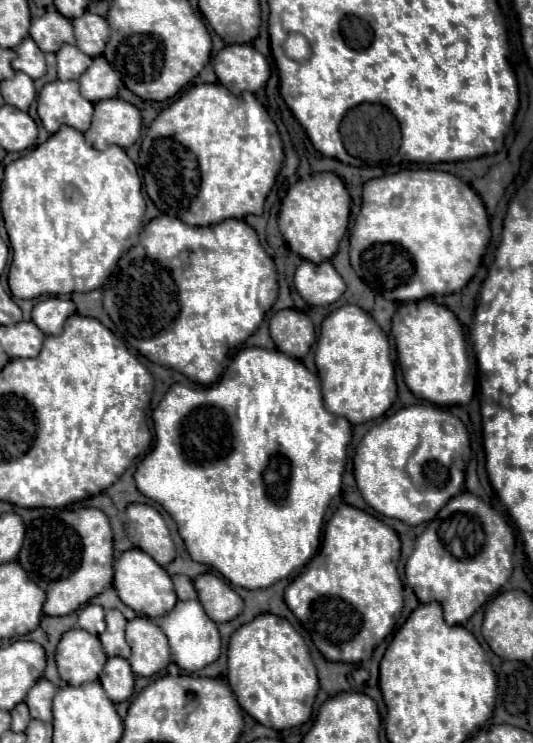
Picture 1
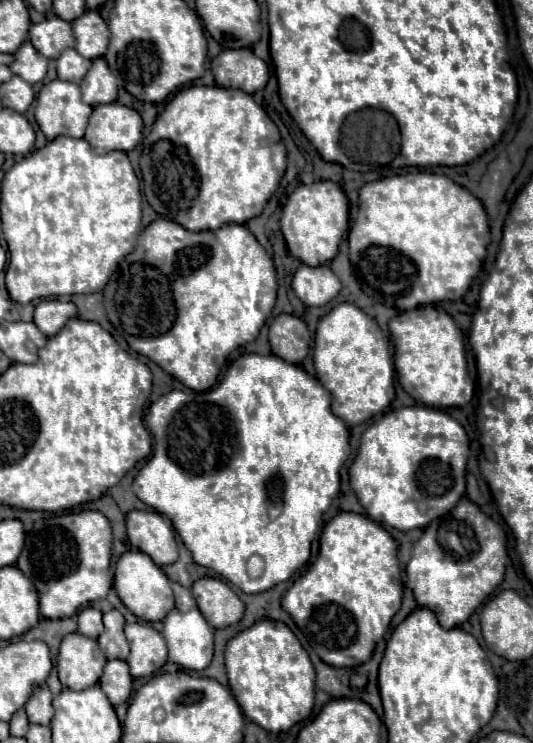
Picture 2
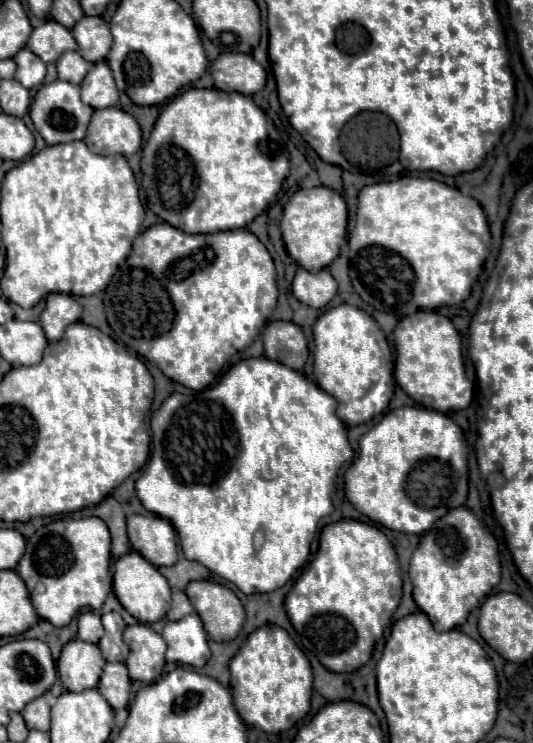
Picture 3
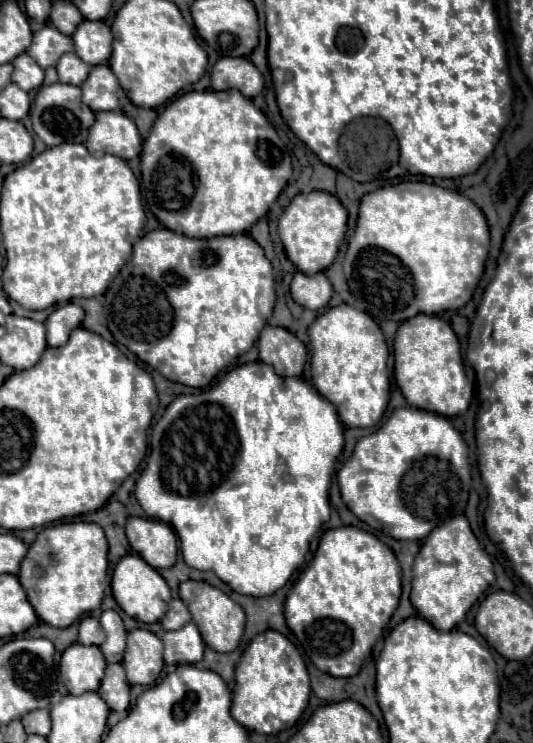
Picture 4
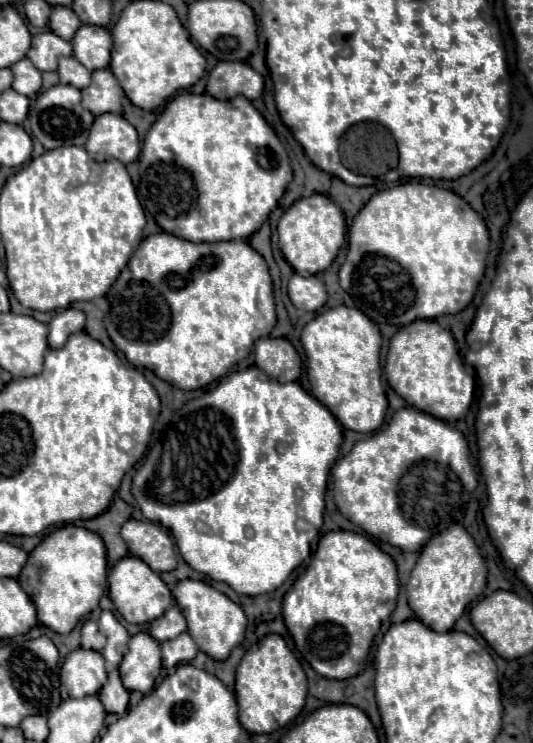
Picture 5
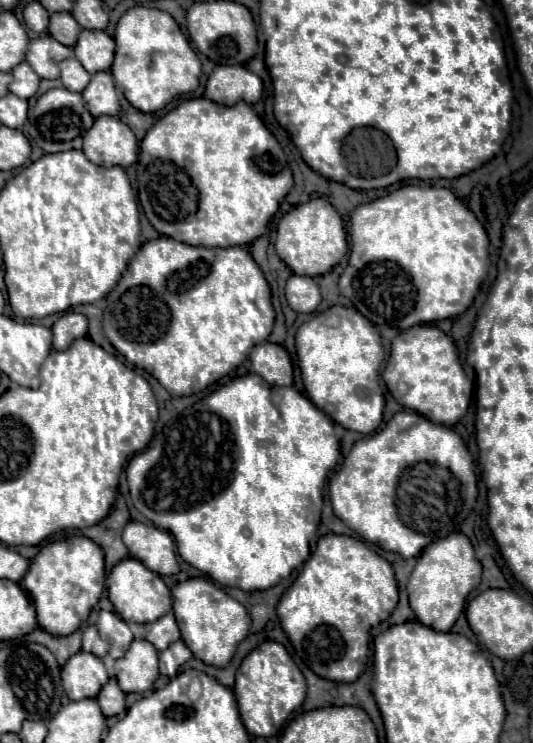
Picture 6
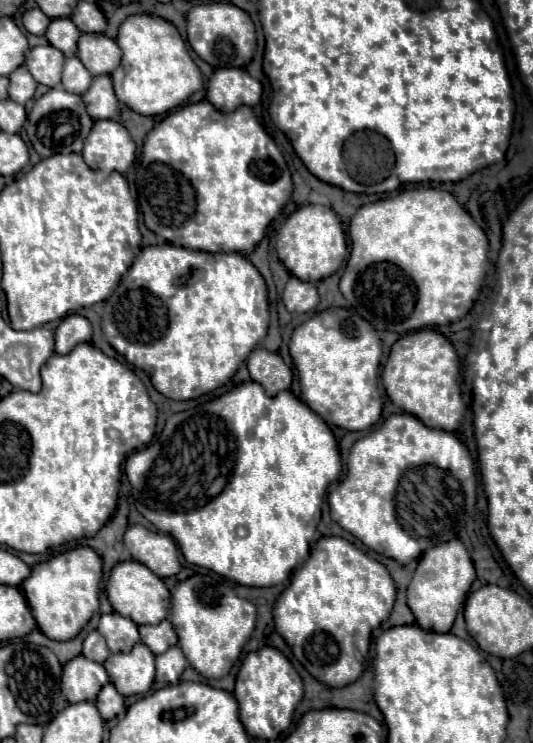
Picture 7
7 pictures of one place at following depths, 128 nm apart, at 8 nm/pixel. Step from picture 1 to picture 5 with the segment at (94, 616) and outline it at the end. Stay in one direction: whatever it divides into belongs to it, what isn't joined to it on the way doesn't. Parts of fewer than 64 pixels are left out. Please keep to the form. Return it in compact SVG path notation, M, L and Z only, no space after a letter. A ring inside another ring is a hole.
M88 620L84 626L82 626L82 648L92 648L96 652L102 652L106 640L104 640L104 634L100 632L98 624Z

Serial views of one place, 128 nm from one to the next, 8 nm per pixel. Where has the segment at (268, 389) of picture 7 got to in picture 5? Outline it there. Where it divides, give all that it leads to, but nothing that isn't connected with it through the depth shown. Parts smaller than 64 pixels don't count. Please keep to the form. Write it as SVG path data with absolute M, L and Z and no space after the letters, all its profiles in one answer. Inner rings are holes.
M260 338L254 344L256 366L264 370L270 378L284 382L294 382L300 376L302 360L296 348L286 338Z

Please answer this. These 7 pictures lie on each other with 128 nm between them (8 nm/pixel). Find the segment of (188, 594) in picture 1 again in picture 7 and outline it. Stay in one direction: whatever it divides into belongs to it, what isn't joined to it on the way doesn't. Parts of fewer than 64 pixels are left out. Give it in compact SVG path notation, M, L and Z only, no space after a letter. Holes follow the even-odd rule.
M168 620L156 624L156 626L140 626L140 636L142 642L154 652L154 654L162 654L166 652L170 646L176 646L176 632L172 628L172 624Z

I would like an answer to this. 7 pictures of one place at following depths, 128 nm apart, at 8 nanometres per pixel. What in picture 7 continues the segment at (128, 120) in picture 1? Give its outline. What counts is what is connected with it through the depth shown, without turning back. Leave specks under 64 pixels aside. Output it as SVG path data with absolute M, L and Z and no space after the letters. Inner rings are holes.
M96 120L84 140L84 162L104 174L126 174L136 158L136 146L128 130L114 120Z

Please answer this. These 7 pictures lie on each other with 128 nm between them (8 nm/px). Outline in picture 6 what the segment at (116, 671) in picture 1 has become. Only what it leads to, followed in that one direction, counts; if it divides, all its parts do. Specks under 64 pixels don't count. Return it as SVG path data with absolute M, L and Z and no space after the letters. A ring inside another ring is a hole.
M110 678L108 684L104 684L104 688L96 696L96 700L98 700L98 704L100 704L106 718L118 716L126 710L126 694L120 690L120 686L114 678Z

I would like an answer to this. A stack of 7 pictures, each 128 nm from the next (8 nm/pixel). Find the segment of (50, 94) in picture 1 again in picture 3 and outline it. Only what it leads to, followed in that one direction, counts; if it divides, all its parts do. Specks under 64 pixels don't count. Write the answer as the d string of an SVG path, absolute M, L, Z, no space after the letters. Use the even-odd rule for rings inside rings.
M54 80L52 84L44 84L32 104L30 104L30 118L34 122L34 128L38 134L46 140L46 144L60 144L60 142L72 142L72 140L84 140L86 128L92 116L92 108L80 100L80 88L70 82Z

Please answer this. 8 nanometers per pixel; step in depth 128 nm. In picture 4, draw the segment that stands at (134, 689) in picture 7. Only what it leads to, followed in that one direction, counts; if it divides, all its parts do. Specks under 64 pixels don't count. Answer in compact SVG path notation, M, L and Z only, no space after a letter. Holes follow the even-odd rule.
M142 628L128 632L122 666L126 670L128 684L152 686L158 680L164 666L160 638L150 630L142 630Z

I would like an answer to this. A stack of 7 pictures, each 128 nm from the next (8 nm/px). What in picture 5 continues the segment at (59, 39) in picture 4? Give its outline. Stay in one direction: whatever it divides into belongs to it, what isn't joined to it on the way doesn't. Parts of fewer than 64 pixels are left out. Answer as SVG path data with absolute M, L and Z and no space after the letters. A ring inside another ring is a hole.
M42 32L32 38L32 46L26 56L40 72L54 72L62 56L72 56L72 44L54 32Z

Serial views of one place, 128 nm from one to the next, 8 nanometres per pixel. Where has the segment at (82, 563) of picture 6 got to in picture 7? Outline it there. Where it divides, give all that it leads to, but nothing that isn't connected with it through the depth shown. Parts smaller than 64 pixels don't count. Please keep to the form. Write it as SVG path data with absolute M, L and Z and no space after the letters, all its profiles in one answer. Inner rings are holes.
M76 546L52 556L32 568L20 590L24 592L38 628L50 640L72 640L98 610L98 590L102 580L102 558L88 546Z

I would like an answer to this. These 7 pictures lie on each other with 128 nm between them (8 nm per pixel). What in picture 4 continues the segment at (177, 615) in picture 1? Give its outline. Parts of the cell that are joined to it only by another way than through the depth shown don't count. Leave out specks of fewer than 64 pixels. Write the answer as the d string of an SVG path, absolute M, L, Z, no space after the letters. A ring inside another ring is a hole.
M186 624L180 630L164 632L164 662L166 664L194 664L204 656L204 642L196 624Z

